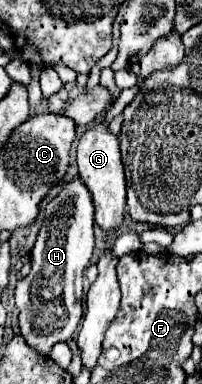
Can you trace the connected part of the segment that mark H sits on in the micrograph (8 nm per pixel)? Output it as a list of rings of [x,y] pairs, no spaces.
[[[78,174],[62,186],[58,192],[58,198],[52,198],[52,202],[46,204],[46,212],[42,218],[42,226],[36,238],[36,244],[30,252],[30,274],[18,282],[16,286],[16,308],[20,310],[18,326],[20,334],[24,336],[26,344],[32,346],[40,354],[50,354],[50,348],[56,342],[70,340],[82,320],[82,282],[84,272],[90,266],[92,250],[94,250],[94,206],[92,206],[92,194],[88,194],[88,188],[84,188],[84,182],[80,182]]]

